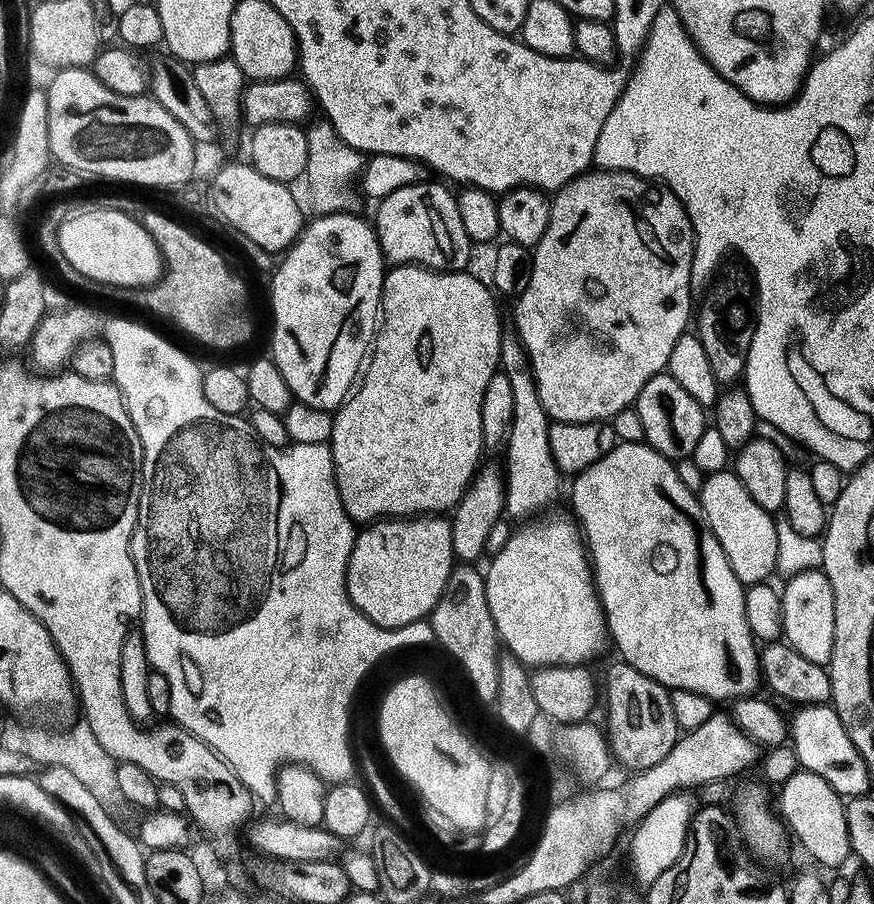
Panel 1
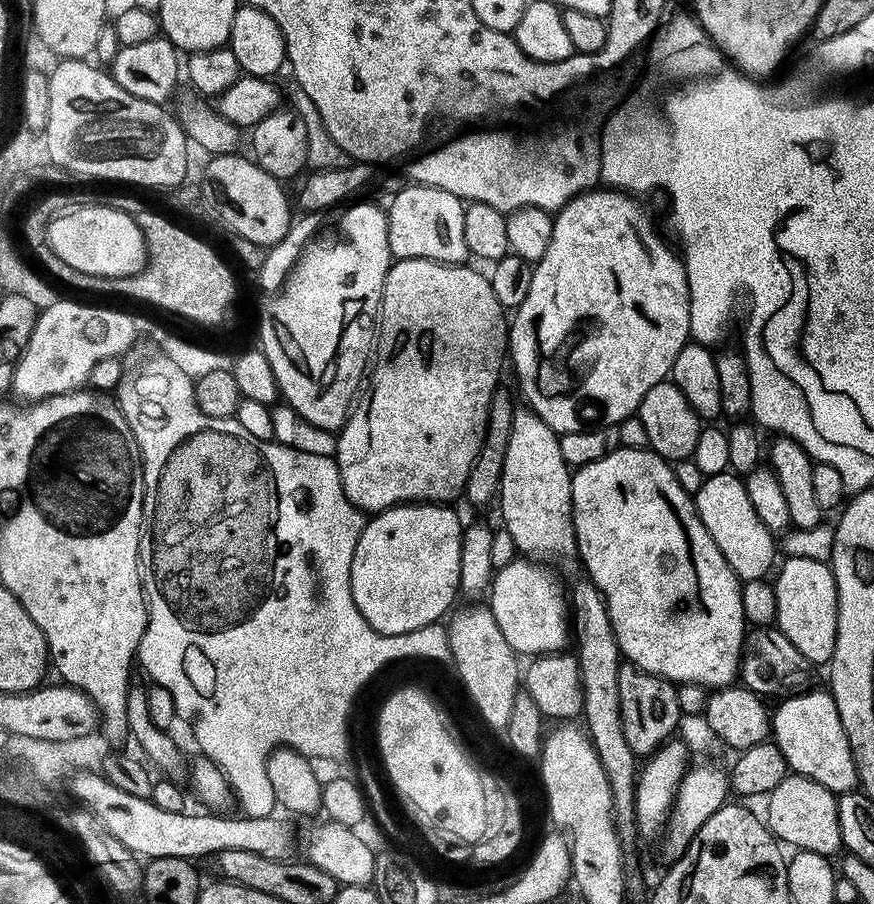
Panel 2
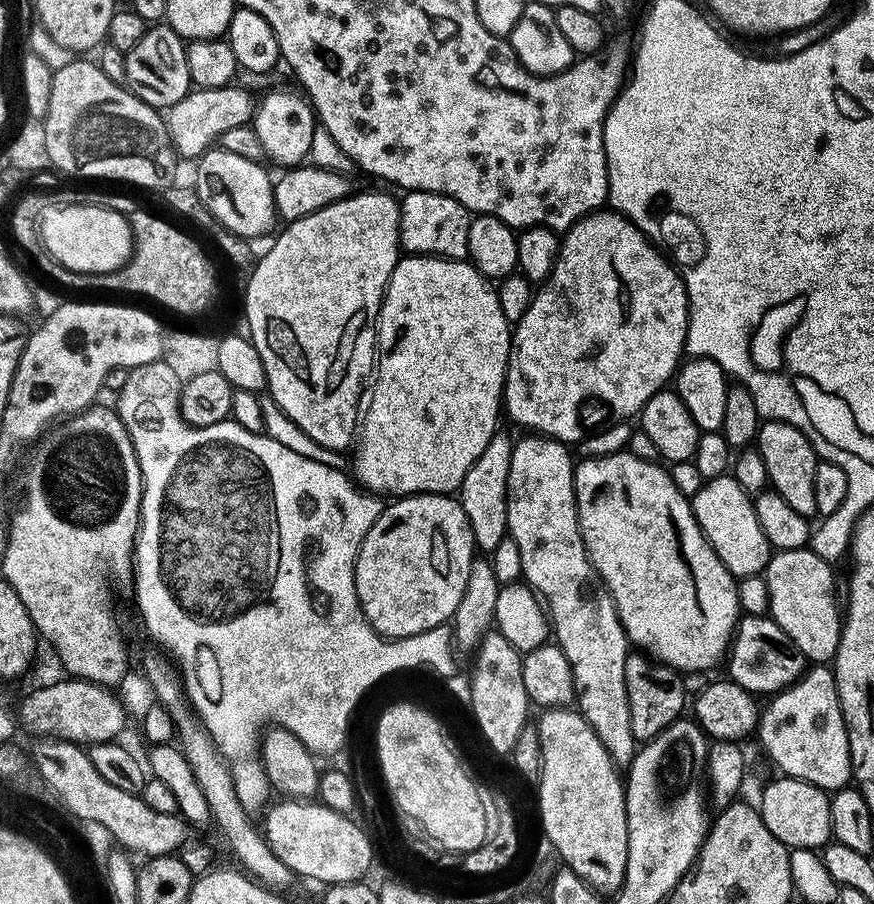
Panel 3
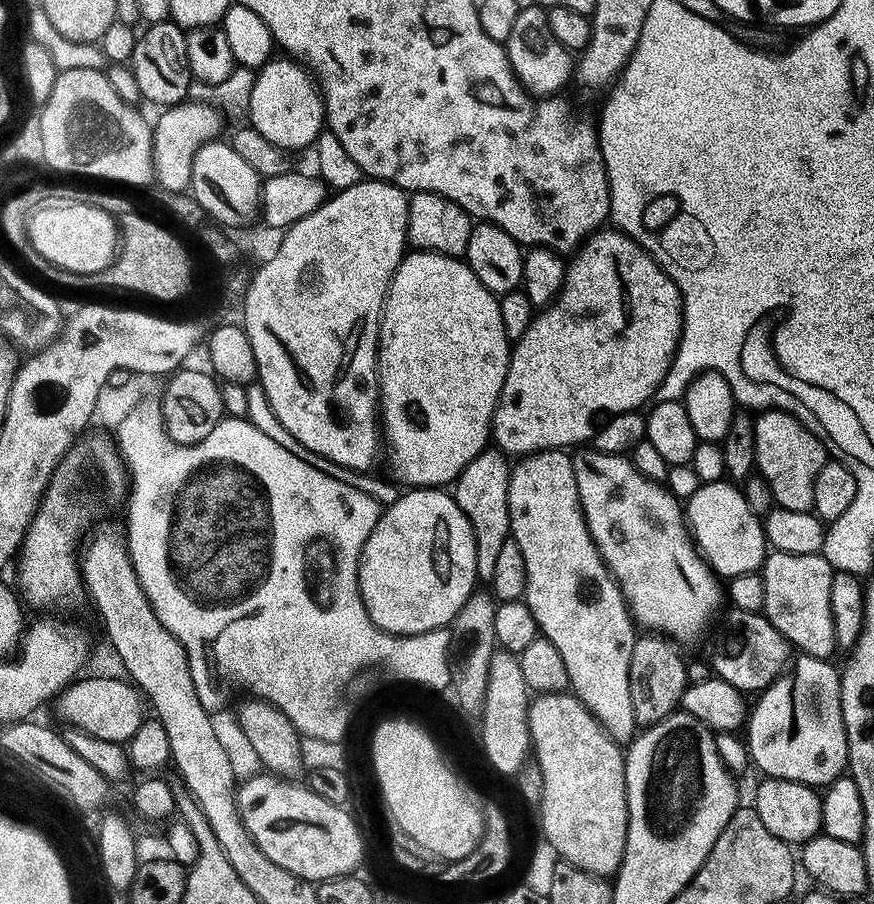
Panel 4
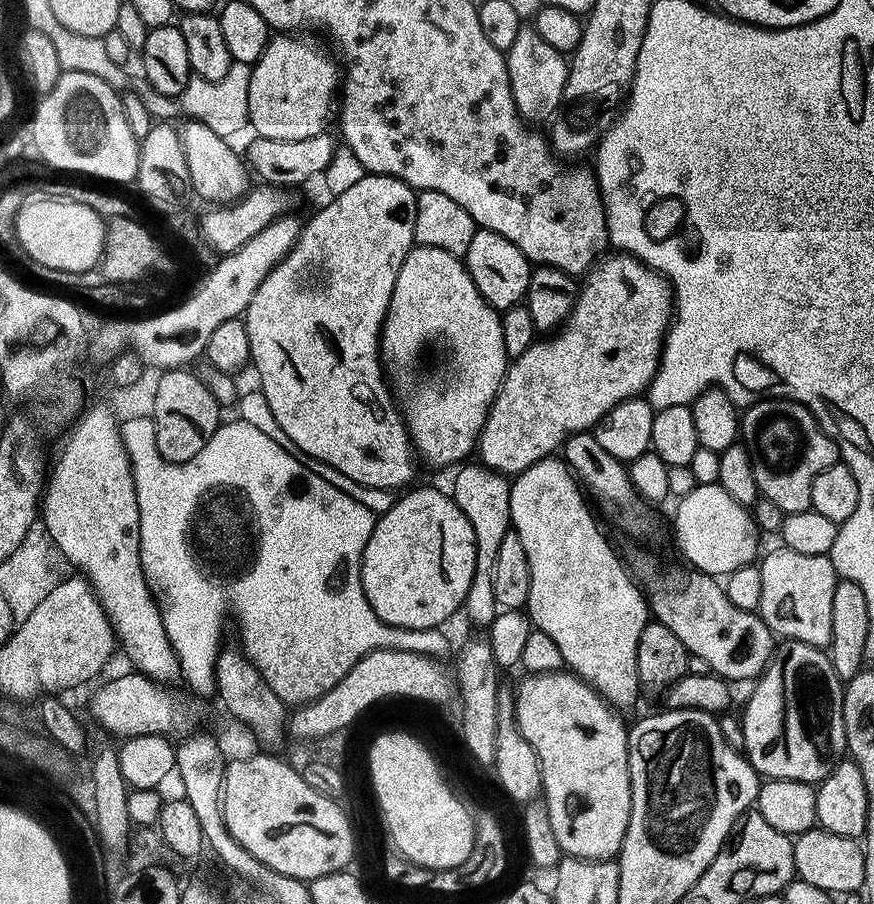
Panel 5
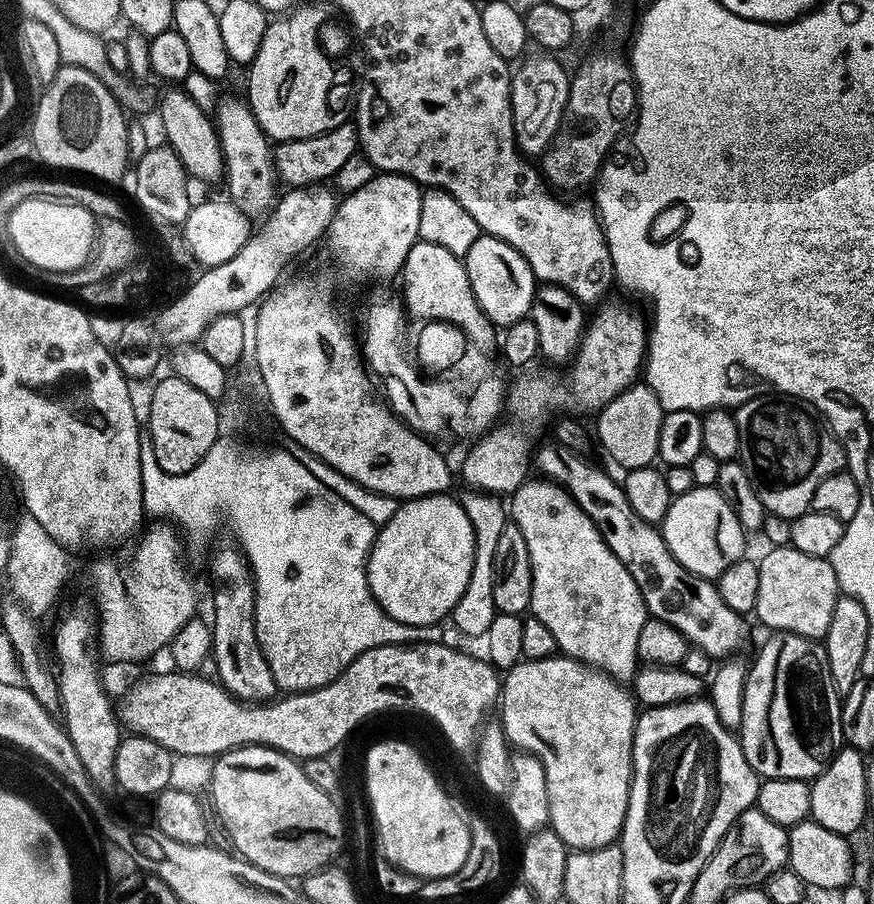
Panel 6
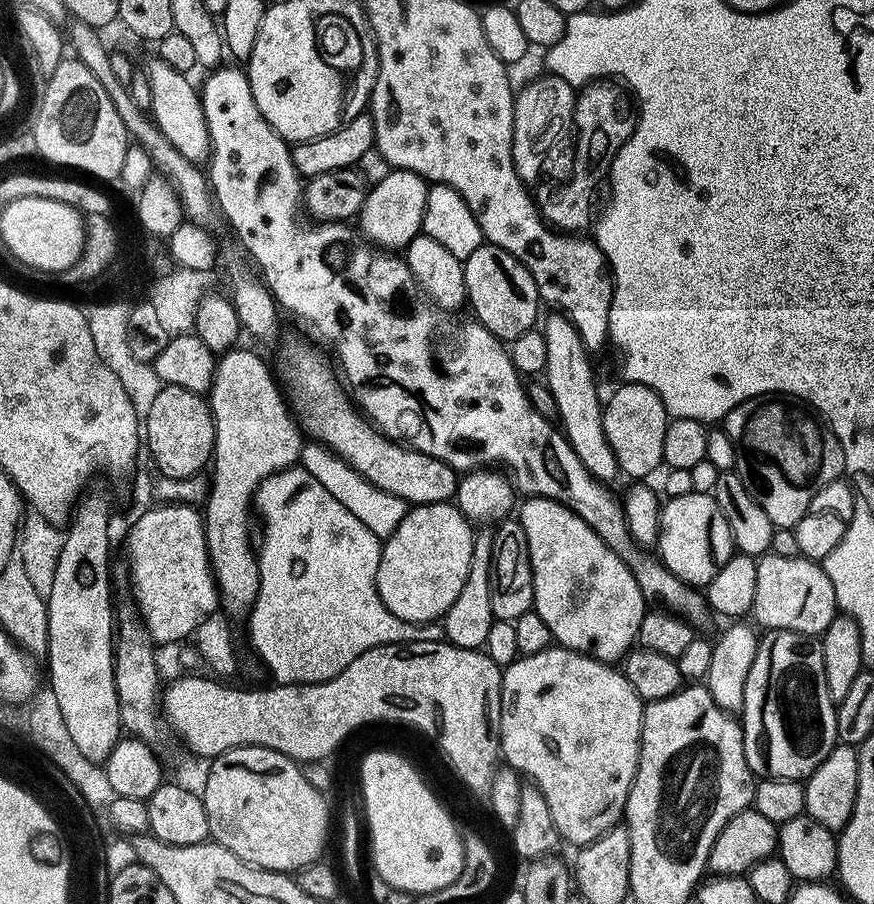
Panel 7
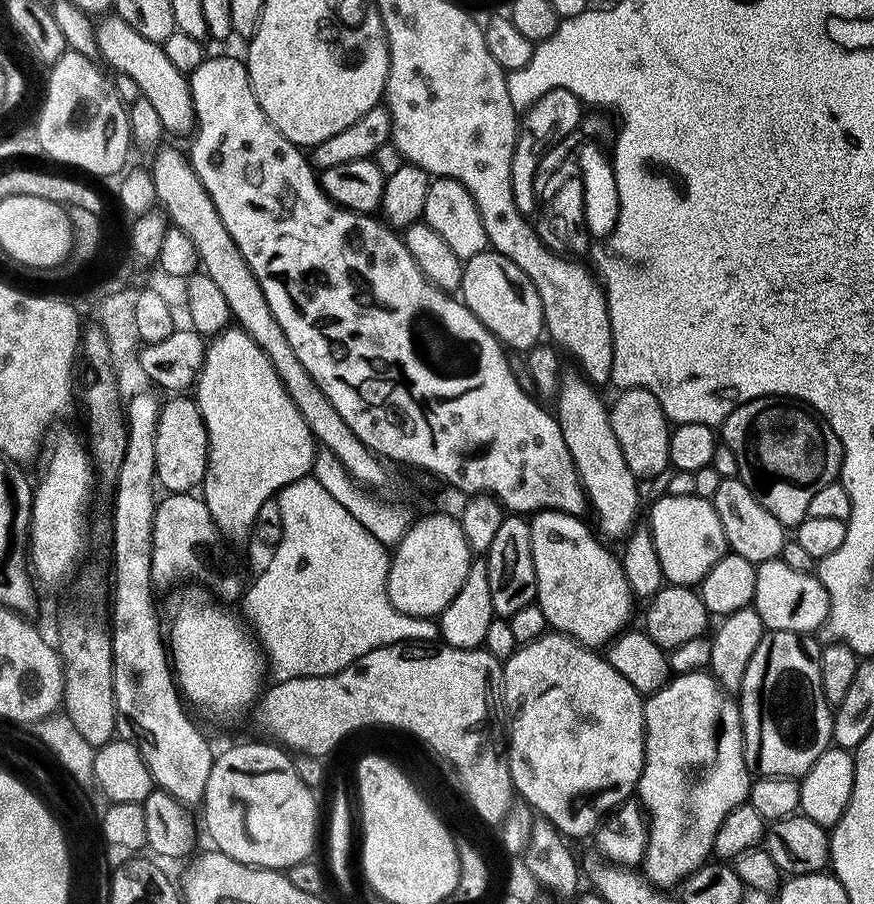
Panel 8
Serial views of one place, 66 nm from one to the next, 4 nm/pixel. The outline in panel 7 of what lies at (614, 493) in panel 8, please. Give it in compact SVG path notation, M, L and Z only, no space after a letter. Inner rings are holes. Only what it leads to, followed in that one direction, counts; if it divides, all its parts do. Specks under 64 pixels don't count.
M552 310L542 320L542 331L546 338L546 366L543 375L548 376L548 392L556 403L556 412L560 415L559 427L570 442L574 454L590 470L595 480L612 482L621 475L614 450L606 438L604 429L604 404L600 392L596 389L596 376L592 373L592 360L588 348L582 342L576 327L569 322L564 313Z

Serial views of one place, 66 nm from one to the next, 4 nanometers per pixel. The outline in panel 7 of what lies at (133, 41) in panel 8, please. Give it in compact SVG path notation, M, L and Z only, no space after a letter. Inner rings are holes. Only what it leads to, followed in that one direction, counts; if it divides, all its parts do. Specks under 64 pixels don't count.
M152 58L148 66L146 65L146 73L149 78L150 98L152 99L150 116L158 126L158 130L162 130L162 134L166 134L170 146L174 146L174 150L178 150L178 154L182 154L182 158L190 158L190 162L195 164L207 161L208 127L204 117L204 108L200 105L197 85L192 85L185 73L166 66L166 62L162 62L159 58Z

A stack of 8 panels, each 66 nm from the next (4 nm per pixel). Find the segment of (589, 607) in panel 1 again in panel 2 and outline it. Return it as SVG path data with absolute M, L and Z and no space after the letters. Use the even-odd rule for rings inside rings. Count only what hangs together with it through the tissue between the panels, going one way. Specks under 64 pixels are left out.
M515 558L506 567L495 571L490 589L490 607L502 634L517 654L525 652L528 658L559 652L565 647L563 644L570 640L570 604L566 599L566 588L552 571L538 564L541 563L528 558Z

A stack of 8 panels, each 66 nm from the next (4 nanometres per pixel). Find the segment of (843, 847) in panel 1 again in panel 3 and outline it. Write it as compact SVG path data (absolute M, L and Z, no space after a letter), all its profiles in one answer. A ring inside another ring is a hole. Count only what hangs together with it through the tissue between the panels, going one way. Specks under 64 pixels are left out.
M780 774L777 777L777 780L772 780L765 786L760 804L758 803L758 811L766 830L770 830L770 834L774 834L774 838L778 838L778 842L782 842L790 850L823 849L833 839L829 793L793 776Z

